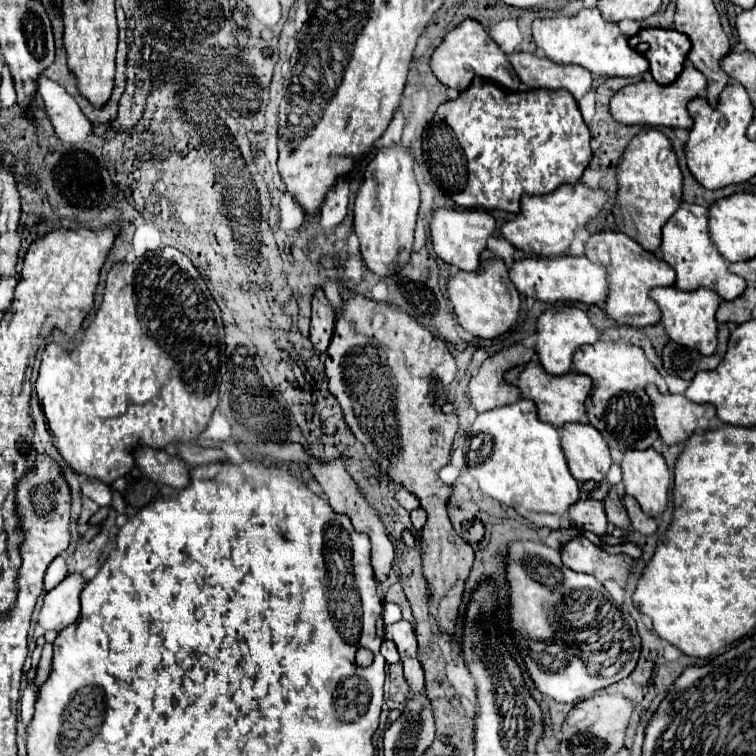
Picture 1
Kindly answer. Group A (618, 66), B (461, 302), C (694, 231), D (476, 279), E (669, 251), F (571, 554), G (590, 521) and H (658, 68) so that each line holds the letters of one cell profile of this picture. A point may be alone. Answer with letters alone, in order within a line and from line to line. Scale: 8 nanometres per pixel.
A
B D
C E
F
G
H

